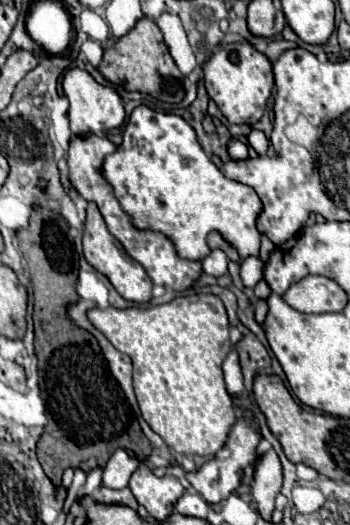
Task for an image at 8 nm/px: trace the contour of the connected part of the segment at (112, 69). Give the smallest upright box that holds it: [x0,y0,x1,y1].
[98,16,184,104]

